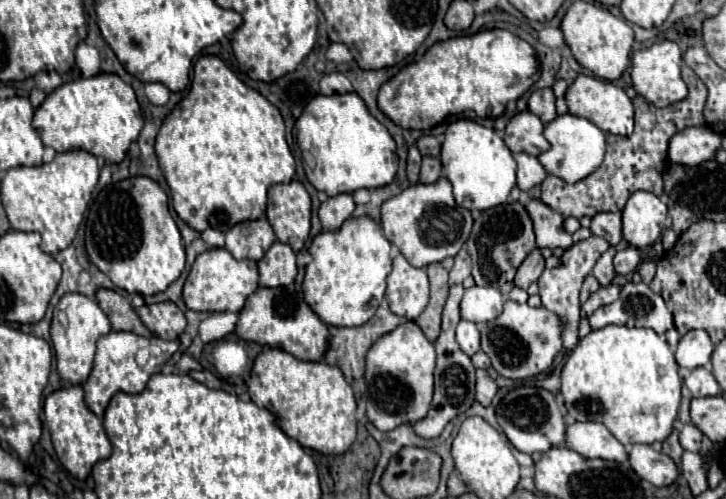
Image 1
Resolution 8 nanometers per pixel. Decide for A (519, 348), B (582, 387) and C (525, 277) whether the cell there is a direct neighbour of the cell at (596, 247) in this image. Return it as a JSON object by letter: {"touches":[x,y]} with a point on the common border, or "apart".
{"A":{"touches":[560,322]},"B":{"touches":[573,348]},"C":{"touches":[541,274]}}

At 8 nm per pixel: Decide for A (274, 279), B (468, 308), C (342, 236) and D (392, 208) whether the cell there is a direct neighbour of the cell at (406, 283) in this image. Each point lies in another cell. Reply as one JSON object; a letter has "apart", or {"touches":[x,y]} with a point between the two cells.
{"A":"apart","B":"apart","C":{"touches":[386,282]},"D":{"touches":[411,264]}}

